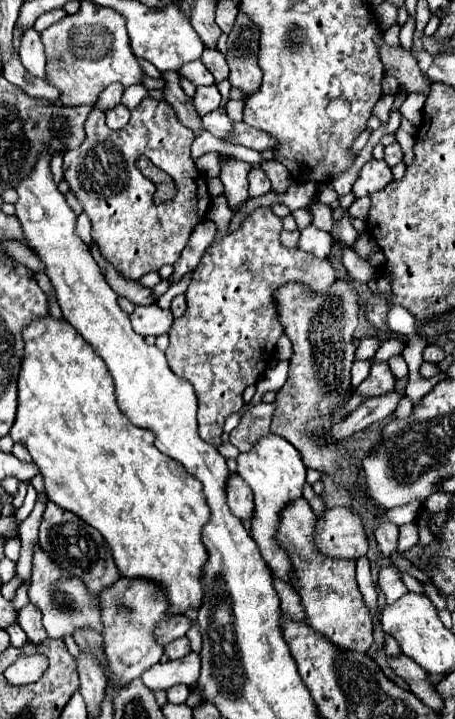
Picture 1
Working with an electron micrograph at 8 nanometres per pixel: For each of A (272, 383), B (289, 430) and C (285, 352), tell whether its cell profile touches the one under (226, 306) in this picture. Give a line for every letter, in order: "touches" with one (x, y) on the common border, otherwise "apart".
A: touches (262, 374)
B: touches (295, 281)
C: touches (275, 347)

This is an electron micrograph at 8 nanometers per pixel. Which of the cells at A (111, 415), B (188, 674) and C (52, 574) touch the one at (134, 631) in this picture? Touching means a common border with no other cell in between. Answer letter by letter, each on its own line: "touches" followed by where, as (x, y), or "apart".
A: touches (155, 586)
B: touches (148, 668)
C: touches (101, 613)

